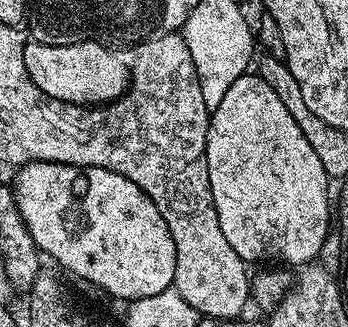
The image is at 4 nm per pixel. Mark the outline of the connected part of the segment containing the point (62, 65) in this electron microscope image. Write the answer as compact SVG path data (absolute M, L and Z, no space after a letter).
M26 42L25 68L30 81L43 89L47 97L55 97L64 103L114 103L131 87L131 72L121 67L113 55L105 55L101 47L37 47L37 43Z

